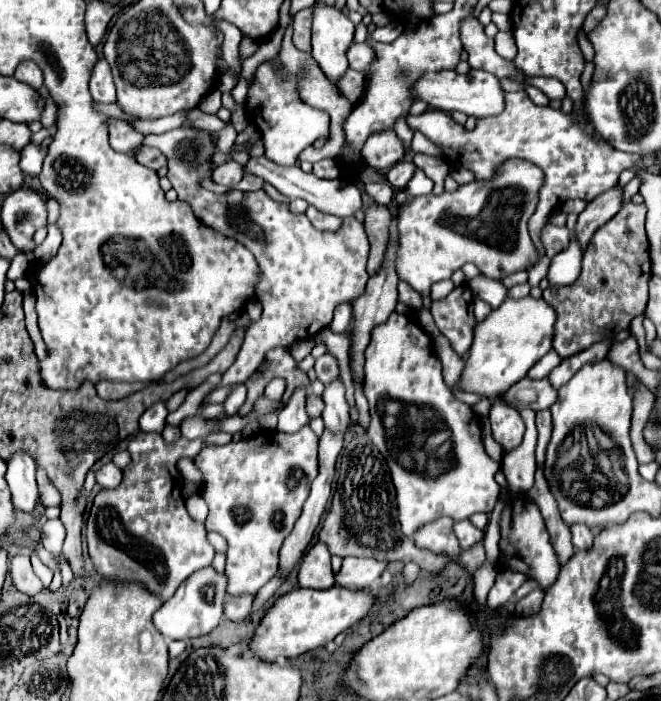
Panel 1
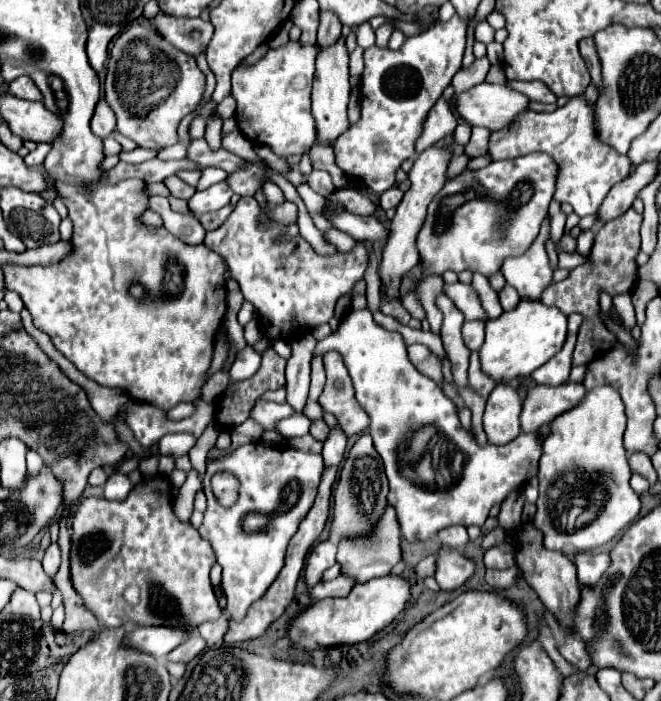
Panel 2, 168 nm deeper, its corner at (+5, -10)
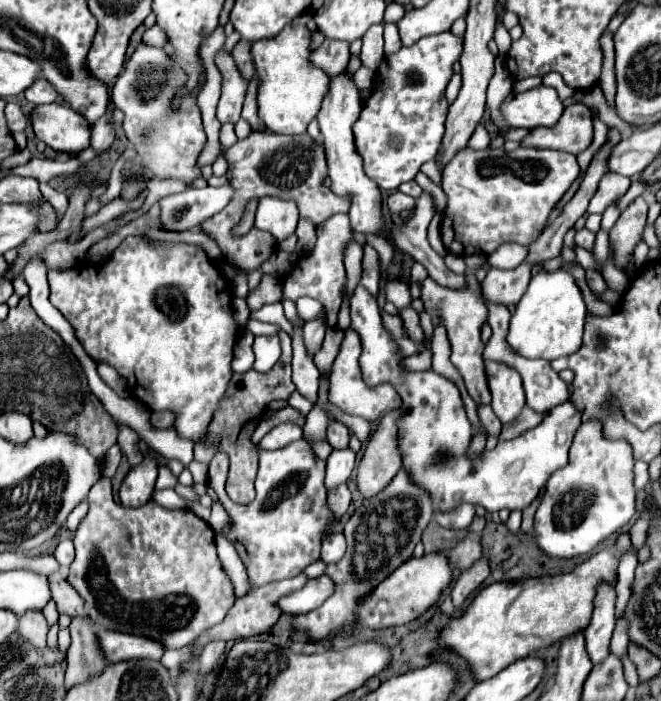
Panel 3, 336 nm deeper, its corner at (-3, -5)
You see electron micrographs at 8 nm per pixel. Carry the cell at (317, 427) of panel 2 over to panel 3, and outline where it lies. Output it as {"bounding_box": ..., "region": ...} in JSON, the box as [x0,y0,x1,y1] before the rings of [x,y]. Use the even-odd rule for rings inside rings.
{"bounding_box":[328,421,350,449],"region":[[[332,421],[330,427],[328,427],[328,443],[330,443],[334,449],[346,449],[346,447],[348,447],[348,441],[350,441],[348,429],[346,429],[342,423]]]}

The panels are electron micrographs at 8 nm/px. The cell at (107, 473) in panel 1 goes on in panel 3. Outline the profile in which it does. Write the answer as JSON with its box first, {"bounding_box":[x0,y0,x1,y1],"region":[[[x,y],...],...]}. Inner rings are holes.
{"bounding_box":[120,457,158,507],"region":[[[146,457],[138,467],[134,467],[122,487],[120,487],[120,501],[126,507],[142,507],[146,501],[150,501],[154,483],[158,475],[158,461],[156,457]]]}

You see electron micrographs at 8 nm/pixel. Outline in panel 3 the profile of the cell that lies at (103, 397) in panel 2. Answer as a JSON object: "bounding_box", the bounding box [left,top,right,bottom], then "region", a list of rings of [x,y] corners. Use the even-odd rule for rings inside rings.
{"bounding_box":[118,427,144,467],"region":[[[120,427],[118,445],[120,445],[122,453],[126,453],[130,467],[136,467],[144,459],[144,455],[140,453],[140,449],[136,445],[136,439],[138,439],[138,435],[134,435],[134,431],[130,431],[130,427]]]}

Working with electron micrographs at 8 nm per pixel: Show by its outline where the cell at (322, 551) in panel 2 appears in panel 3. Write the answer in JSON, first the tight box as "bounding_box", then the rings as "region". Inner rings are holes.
{"bounding_box":[320,533,346,563],"region":[[[326,533],[322,539],[322,555],[320,559],[328,563],[338,563],[346,551],[346,539],[344,533]]]}

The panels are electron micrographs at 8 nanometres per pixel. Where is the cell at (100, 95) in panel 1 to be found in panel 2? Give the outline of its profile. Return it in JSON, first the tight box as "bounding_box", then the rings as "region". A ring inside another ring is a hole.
{"bounding_box":[92,98,116,138],"region":[[[100,98],[92,116],[92,132],[100,138],[106,138],[114,132],[114,128],[116,128],[116,116],[112,108],[106,104],[106,100]]]}

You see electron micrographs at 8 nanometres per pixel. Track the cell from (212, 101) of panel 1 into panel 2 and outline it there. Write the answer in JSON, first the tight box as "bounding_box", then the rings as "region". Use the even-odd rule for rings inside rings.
{"bounding_box":[204,116,222,150],"region":[[[216,116],[208,118],[204,138],[210,144],[210,148],[214,148],[214,150],[220,148],[220,140],[222,140],[222,120],[220,118],[216,118]]]}

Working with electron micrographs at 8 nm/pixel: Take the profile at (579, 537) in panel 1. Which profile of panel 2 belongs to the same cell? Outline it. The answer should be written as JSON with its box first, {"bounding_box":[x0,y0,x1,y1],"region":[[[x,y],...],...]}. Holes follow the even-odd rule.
{"bounding_box":[574,552,610,586],"region":[[[578,552],[574,558],[574,564],[578,568],[578,582],[584,586],[592,586],[598,582],[598,578],[604,574],[604,570],[610,564],[610,556],[604,554],[604,558],[598,558],[590,552]]]}

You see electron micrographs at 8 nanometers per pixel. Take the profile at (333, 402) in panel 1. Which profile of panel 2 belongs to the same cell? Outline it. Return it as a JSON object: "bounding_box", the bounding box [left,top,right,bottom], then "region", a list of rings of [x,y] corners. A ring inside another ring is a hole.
{"bounding_box":[324,426,346,466],"region":[[[334,426],[330,430],[330,436],[324,440],[324,464],[326,466],[338,466],[346,450],[346,434],[340,430],[340,426]]]}

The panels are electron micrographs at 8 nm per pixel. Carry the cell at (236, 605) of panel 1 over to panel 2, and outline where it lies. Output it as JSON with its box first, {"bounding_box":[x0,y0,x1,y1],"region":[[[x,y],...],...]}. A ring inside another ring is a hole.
{"bounding_box":[198,610,228,648],"region":[[[222,610],[222,616],[218,618],[218,620],[214,620],[214,622],[206,622],[206,624],[200,624],[198,626],[198,632],[208,640],[208,648],[212,648],[216,642],[220,642],[222,640],[222,636],[226,634],[226,628],[228,628],[228,616],[226,616],[226,612]]]}

